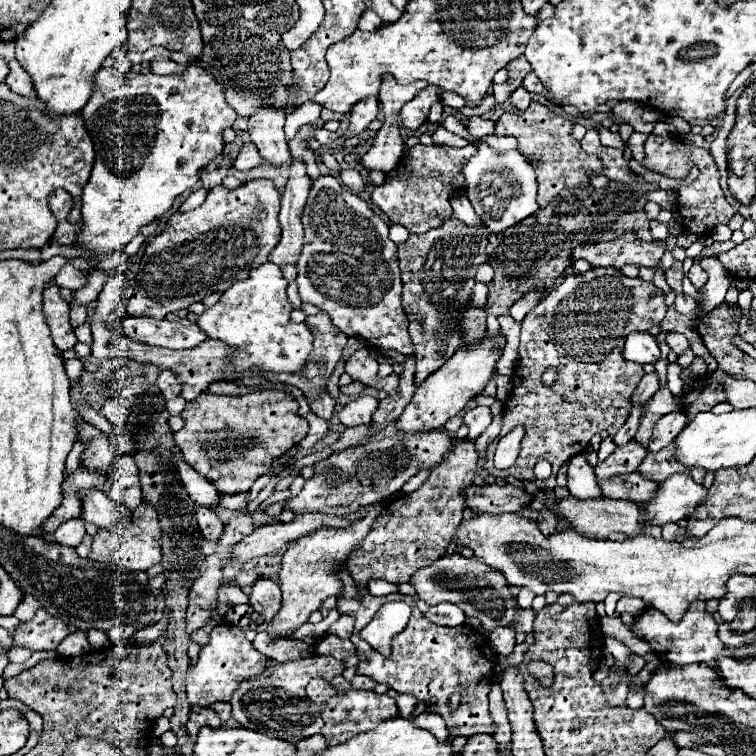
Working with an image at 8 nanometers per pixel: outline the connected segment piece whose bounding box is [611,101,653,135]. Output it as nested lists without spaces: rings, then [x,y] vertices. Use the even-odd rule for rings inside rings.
[[[621,101],[621,103],[617,103],[611,111],[615,113],[615,117],[623,119],[625,123],[629,123],[629,125],[631,125],[635,131],[639,131],[639,133],[647,133],[647,135],[649,135],[649,133],[653,131],[653,123],[645,123],[645,121],[641,119],[643,105],[637,103],[637,101]]]

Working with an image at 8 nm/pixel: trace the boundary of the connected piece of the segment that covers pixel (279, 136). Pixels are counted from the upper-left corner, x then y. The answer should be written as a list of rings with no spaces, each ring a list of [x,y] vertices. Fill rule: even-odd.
[[[261,107],[249,117],[249,135],[263,161],[279,167],[291,159],[289,139],[283,131],[285,113],[275,107]]]

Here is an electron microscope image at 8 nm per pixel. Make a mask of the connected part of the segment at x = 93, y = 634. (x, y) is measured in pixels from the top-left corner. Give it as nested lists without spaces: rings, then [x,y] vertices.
[[[89,629],[87,631],[87,637],[89,637],[89,643],[93,649],[103,649],[109,645],[109,637],[105,631],[99,631],[99,629]]]

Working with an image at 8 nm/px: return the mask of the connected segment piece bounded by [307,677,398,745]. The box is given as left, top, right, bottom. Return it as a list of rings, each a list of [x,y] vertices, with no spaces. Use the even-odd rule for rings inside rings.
[[[315,677],[307,685],[307,697],[319,705],[321,709],[321,719],[325,721],[325,727],[321,733],[325,735],[325,741],[329,745],[337,745],[341,741],[349,741],[353,735],[361,735],[365,731],[375,729],[375,725],[398,715],[395,700],[387,694],[375,693],[375,691],[361,691],[361,689],[351,689],[347,693],[335,689],[329,681]]]

